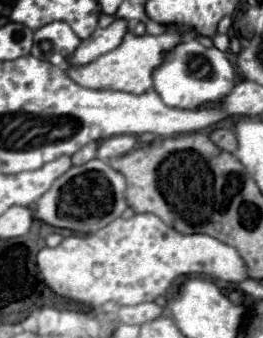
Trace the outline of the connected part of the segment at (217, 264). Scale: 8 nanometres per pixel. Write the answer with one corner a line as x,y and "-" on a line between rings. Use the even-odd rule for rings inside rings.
143,213
143,215
133,215
131,219
115,219
111,225
99,229
99,233
89,233
89,235
71,235
65,237
57,247
49,249
43,247
37,253
37,267
45,279
45,283
59,295
67,297
71,301
83,303
83,305
103,305
107,301
115,301
117,305
139,305
147,301
155,301
157,297
165,295
171,287
171,283
181,277
181,275
191,275
191,273
205,273
211,277
217,277
221,281
229,283
239,283
247,279
247,267
245,261
239,257
239,253
223,245
221,241
215,241
213,237
207,235
181,235
159,217

